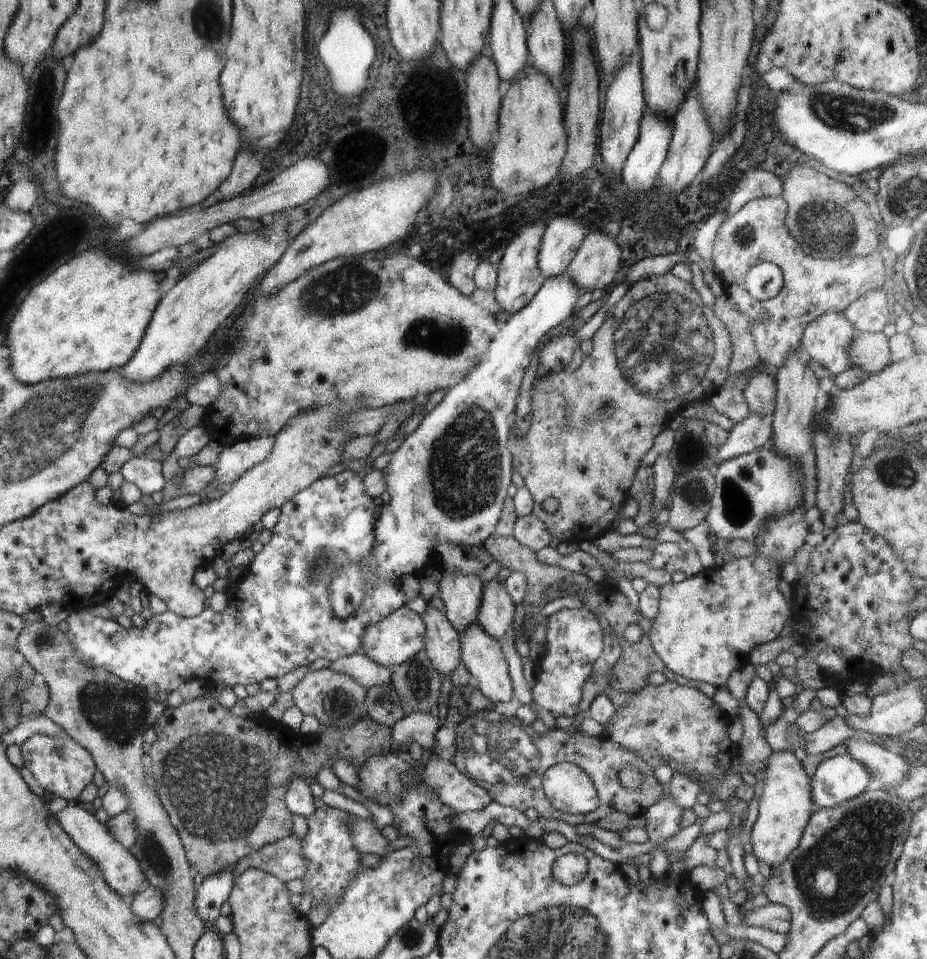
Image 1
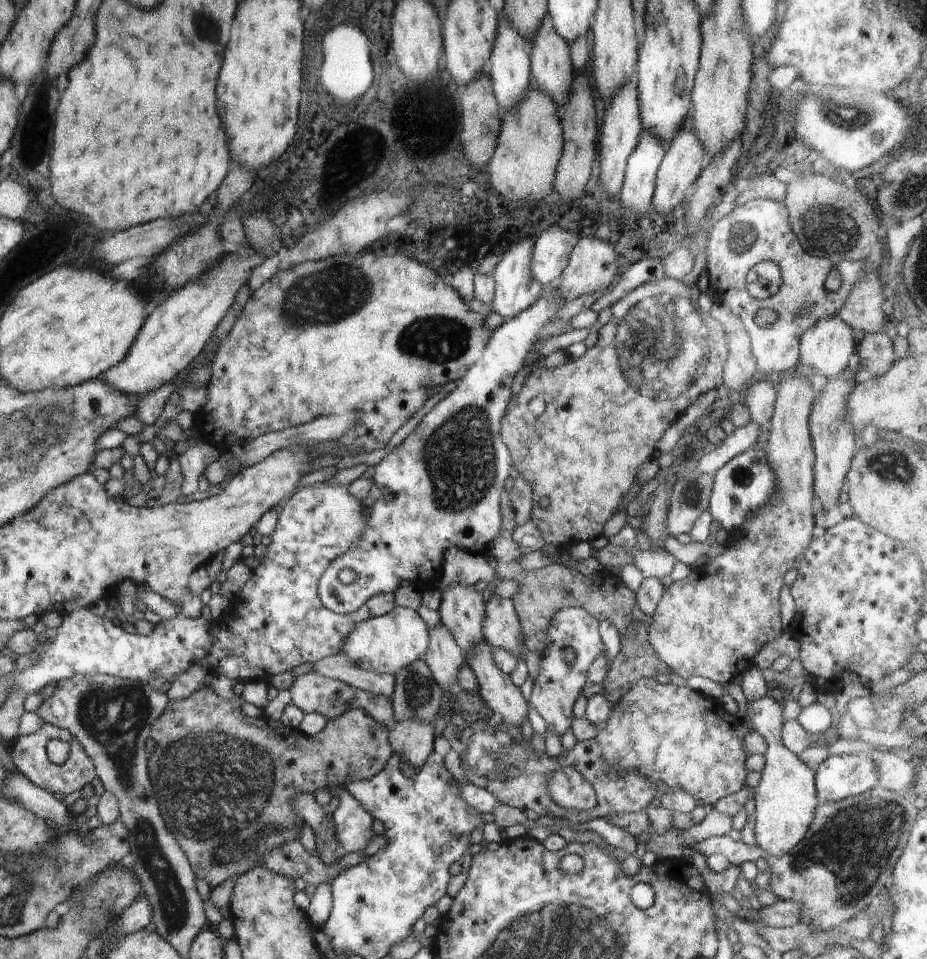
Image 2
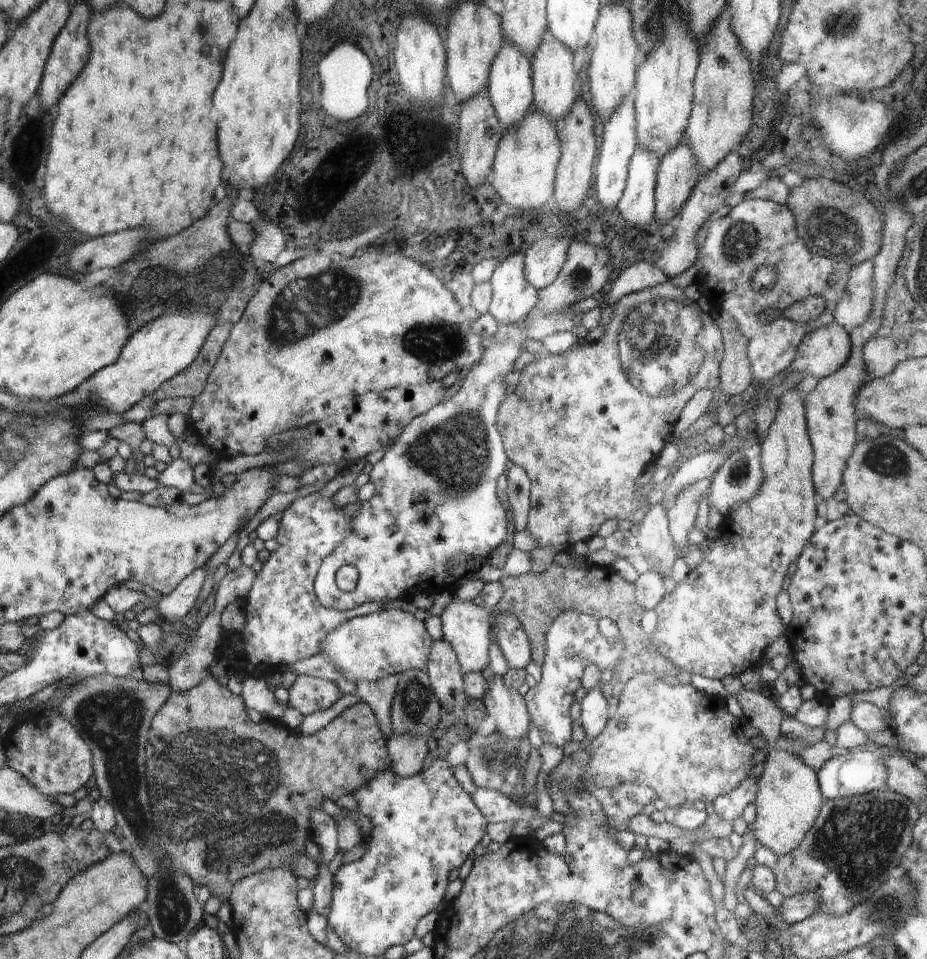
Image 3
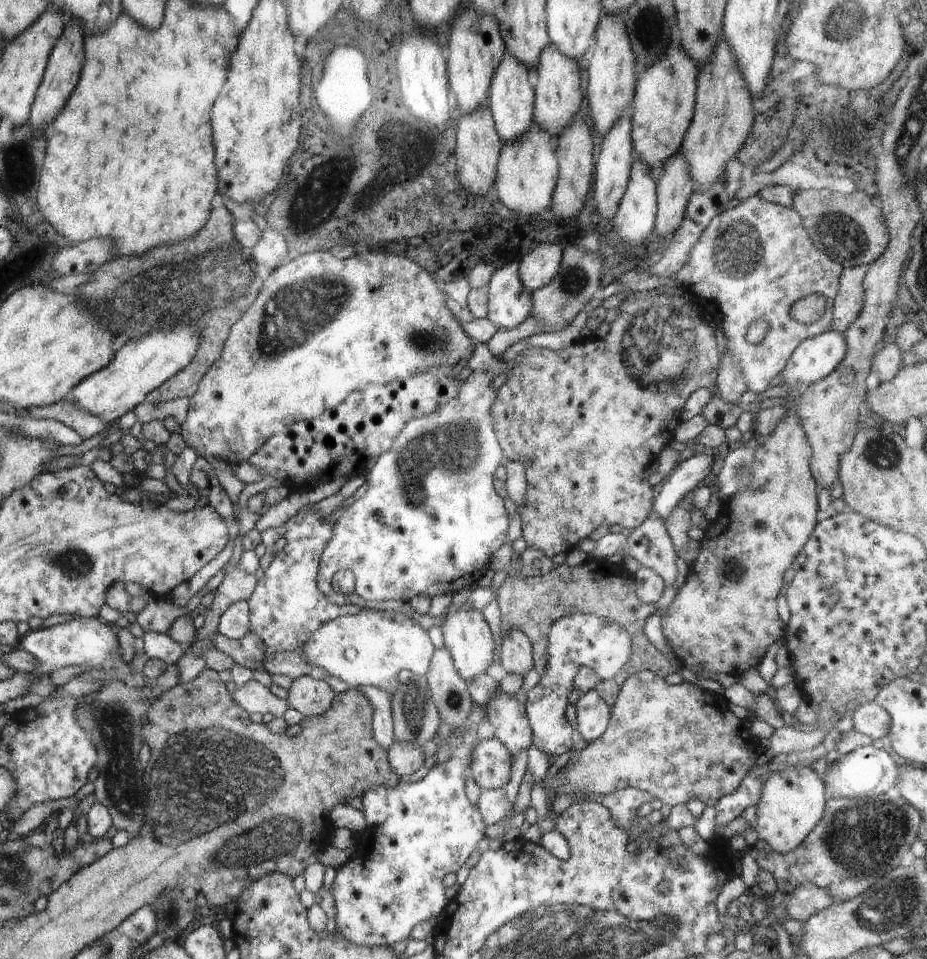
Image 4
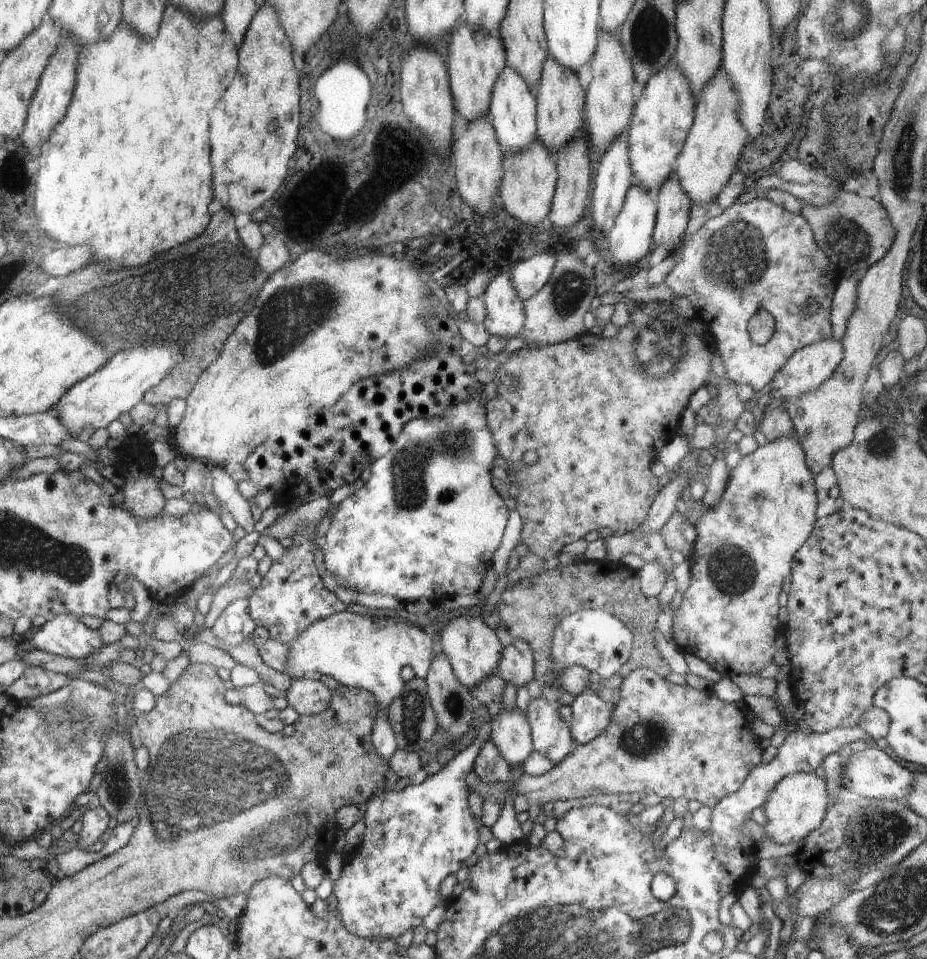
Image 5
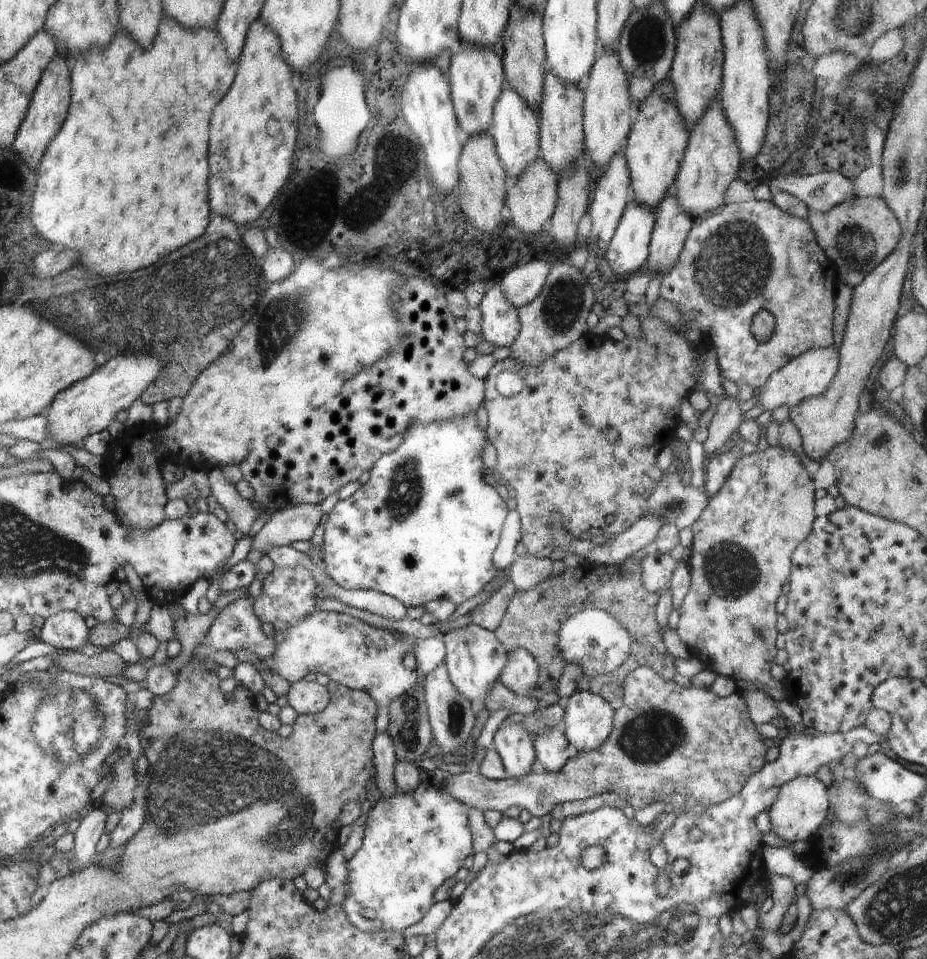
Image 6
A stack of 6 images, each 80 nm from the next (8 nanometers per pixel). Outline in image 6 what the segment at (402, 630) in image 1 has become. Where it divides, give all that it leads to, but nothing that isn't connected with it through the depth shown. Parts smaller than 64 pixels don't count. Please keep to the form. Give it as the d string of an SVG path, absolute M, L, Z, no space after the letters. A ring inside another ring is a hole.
M320 611L272 637L275 638L277 649L271 659L262 661L263 667L282 675L290 684L304 679L309 672L321 672L334 682L367 692L377 704L377 732L388 728L391 701L411 688L423 688L424 675L416 668L405 668L402 663L404 654L416 648L420 639L408 636L406 640L398 640L391 630L376 629L349 613Z

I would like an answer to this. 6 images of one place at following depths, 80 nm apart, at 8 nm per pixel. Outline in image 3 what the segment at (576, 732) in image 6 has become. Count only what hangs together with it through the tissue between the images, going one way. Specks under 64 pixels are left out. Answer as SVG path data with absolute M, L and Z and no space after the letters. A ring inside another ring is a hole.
M590 689L584 699L580 702L580 722L581 730L585 730L585 740L596 738L607 725L607 720L611 715L611 708L603 692L599 689Z

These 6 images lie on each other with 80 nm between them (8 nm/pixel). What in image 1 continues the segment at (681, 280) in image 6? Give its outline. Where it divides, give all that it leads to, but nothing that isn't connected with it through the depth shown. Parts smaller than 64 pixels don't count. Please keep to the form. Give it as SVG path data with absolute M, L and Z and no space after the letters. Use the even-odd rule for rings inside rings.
M781 196L752 199L736 214L724 220L720 225L712 249L711 260L714 277L720 278L724 292L733 300L734 305L740 309L740 312L751 318L753 322L751 333L761 362L765 364L766 369L769 364L778 368L781 364L784 364L786 357L792 351L800 350L804 329L815 318L832 311L835 313L843 312L852 304L852 301L866 295L867 292L884 290L890 283L885 269L889 259L877 259L873 256L841 256L832 259L815 259L813 256L807 255L786 228L786 211L787 204ZM758 263L774 263L780 268L784 278L785 285L782 290L774 298L765 301L756 300L748 292L745 283L746 273Z

